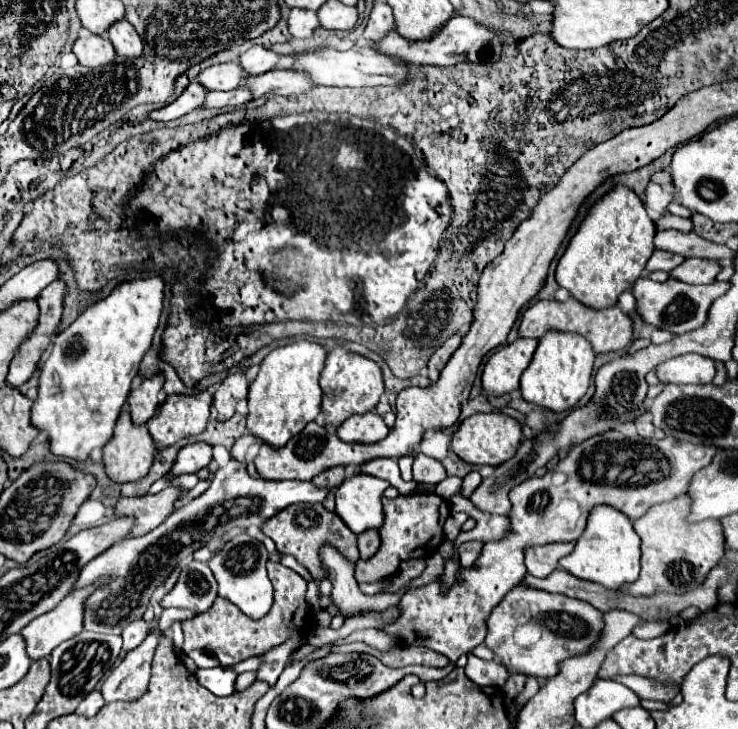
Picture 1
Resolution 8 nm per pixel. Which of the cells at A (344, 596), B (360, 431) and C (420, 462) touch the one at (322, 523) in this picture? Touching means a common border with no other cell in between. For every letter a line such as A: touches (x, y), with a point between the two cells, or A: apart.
A: touches (338, 549)
B: apart
C: apart

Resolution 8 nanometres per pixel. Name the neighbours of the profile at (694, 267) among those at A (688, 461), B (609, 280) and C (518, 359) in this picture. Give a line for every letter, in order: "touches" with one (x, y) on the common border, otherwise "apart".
A: apart
B: apart
C: apart

